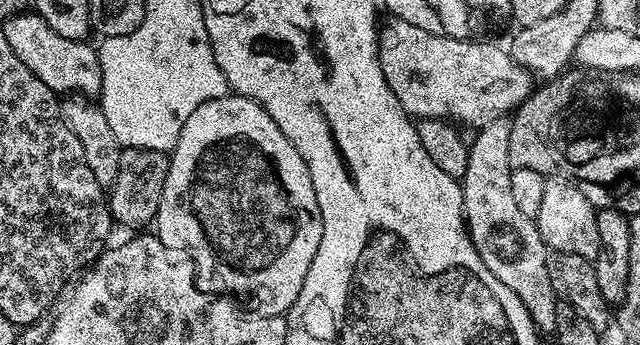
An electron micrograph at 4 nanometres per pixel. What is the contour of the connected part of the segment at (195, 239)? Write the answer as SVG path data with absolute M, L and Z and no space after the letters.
M229 93L226 98L206 100L206 104L198 104L198 108L190 112L190 120L182 124L182 132L178 136L175 148L170 152L166 184L162 188L162 200L158 204L158 212L154 219L154 233L162 240L162 244L166 244L166 248L180 250L191 260L196 273L197 288L213 296L231 296L241 303L248 302L247 309L261 316L287 315L294 300L298 300L298 292L302 292L302 280L306 280L306 272L310 272L310 264L314 264L314 256L322 240L323 227L324 221L322 212L318 208L318 196L314 196L314 184L310 180L306 160L298 156L298 148L294 148L294 144L290 144L290 140L282 136L282 130L274 124L274 120L270 120L268 113L258 103L252 98Z

